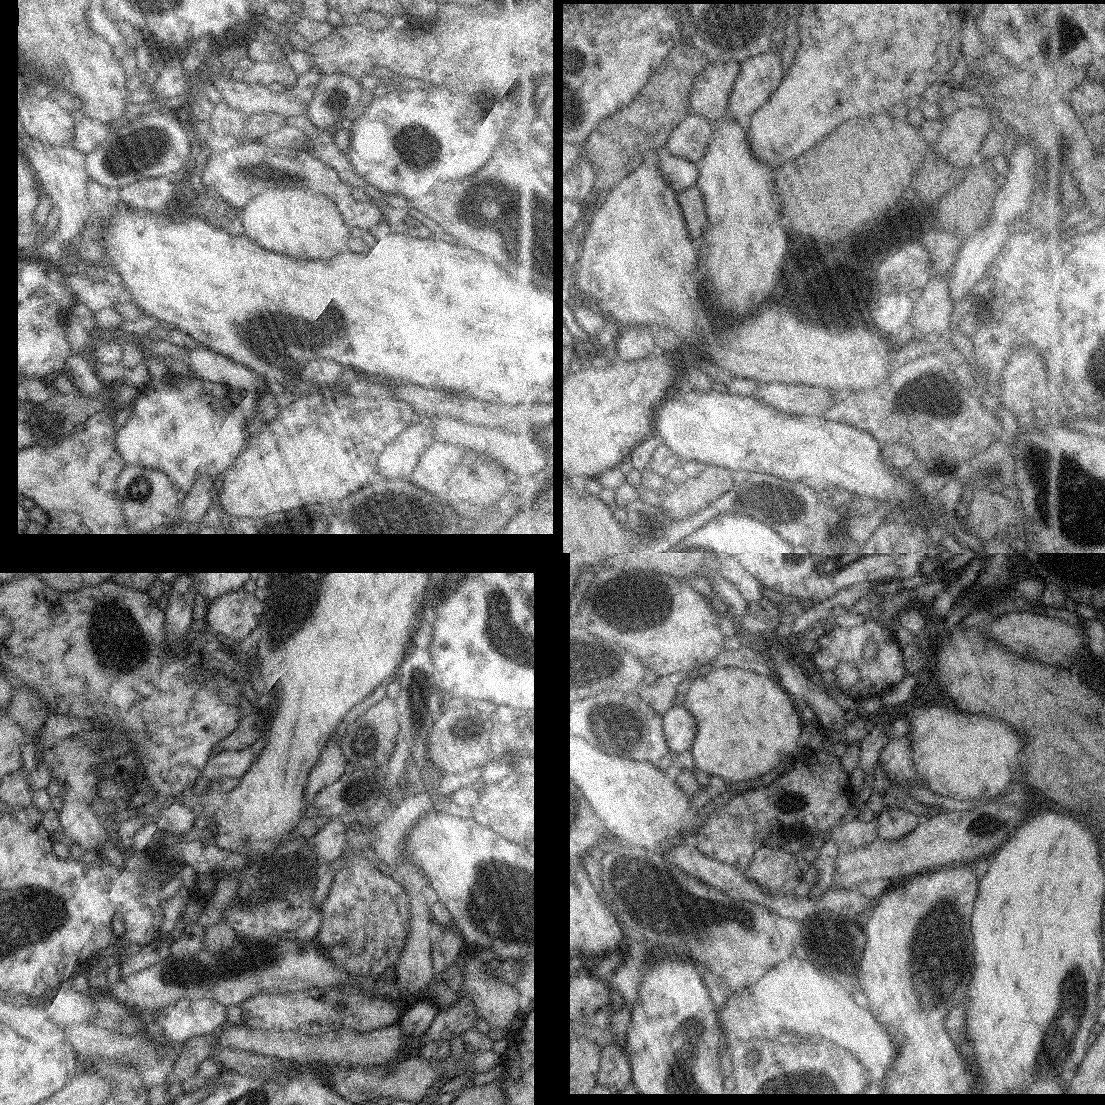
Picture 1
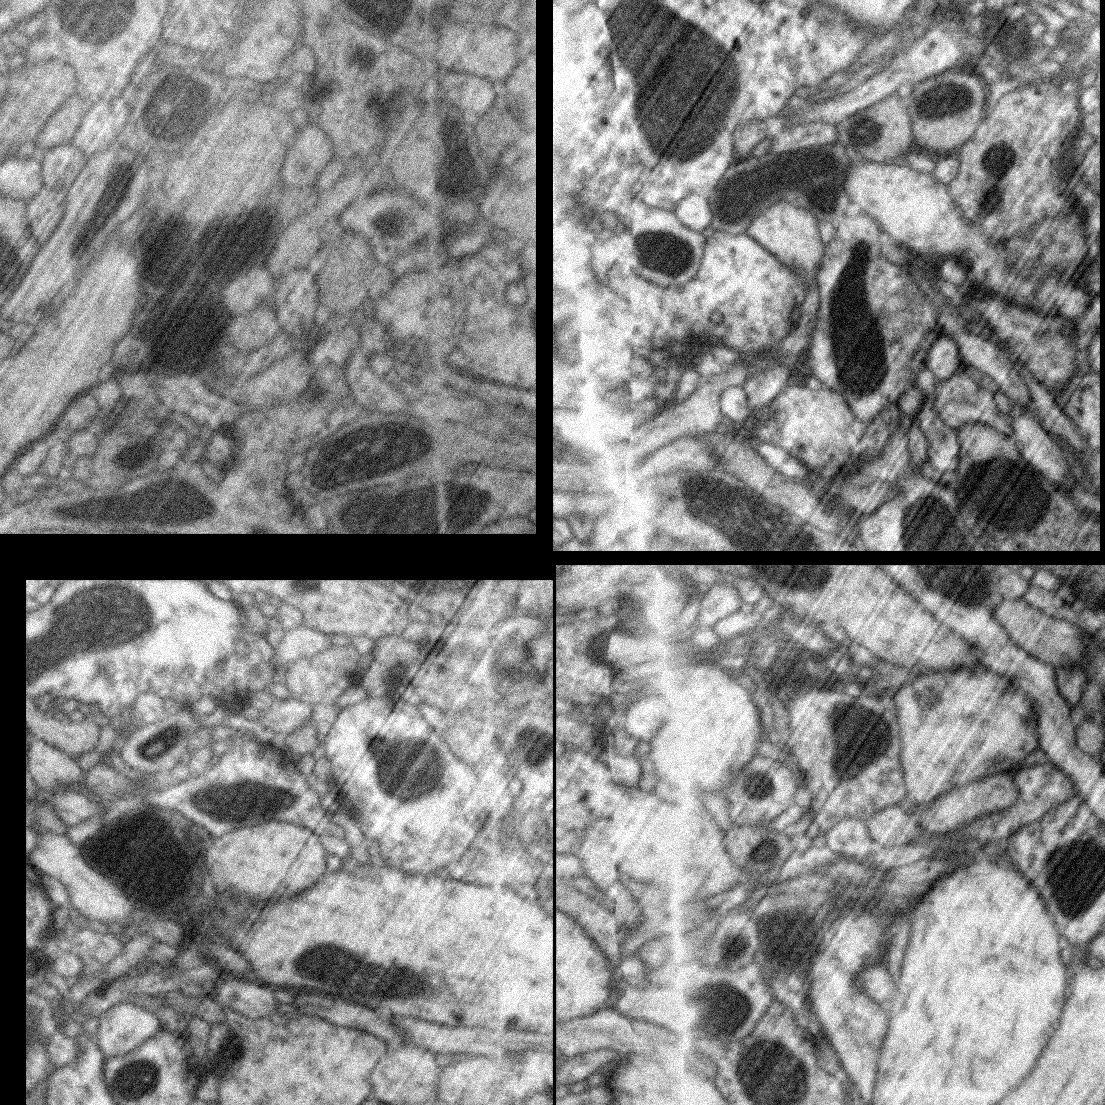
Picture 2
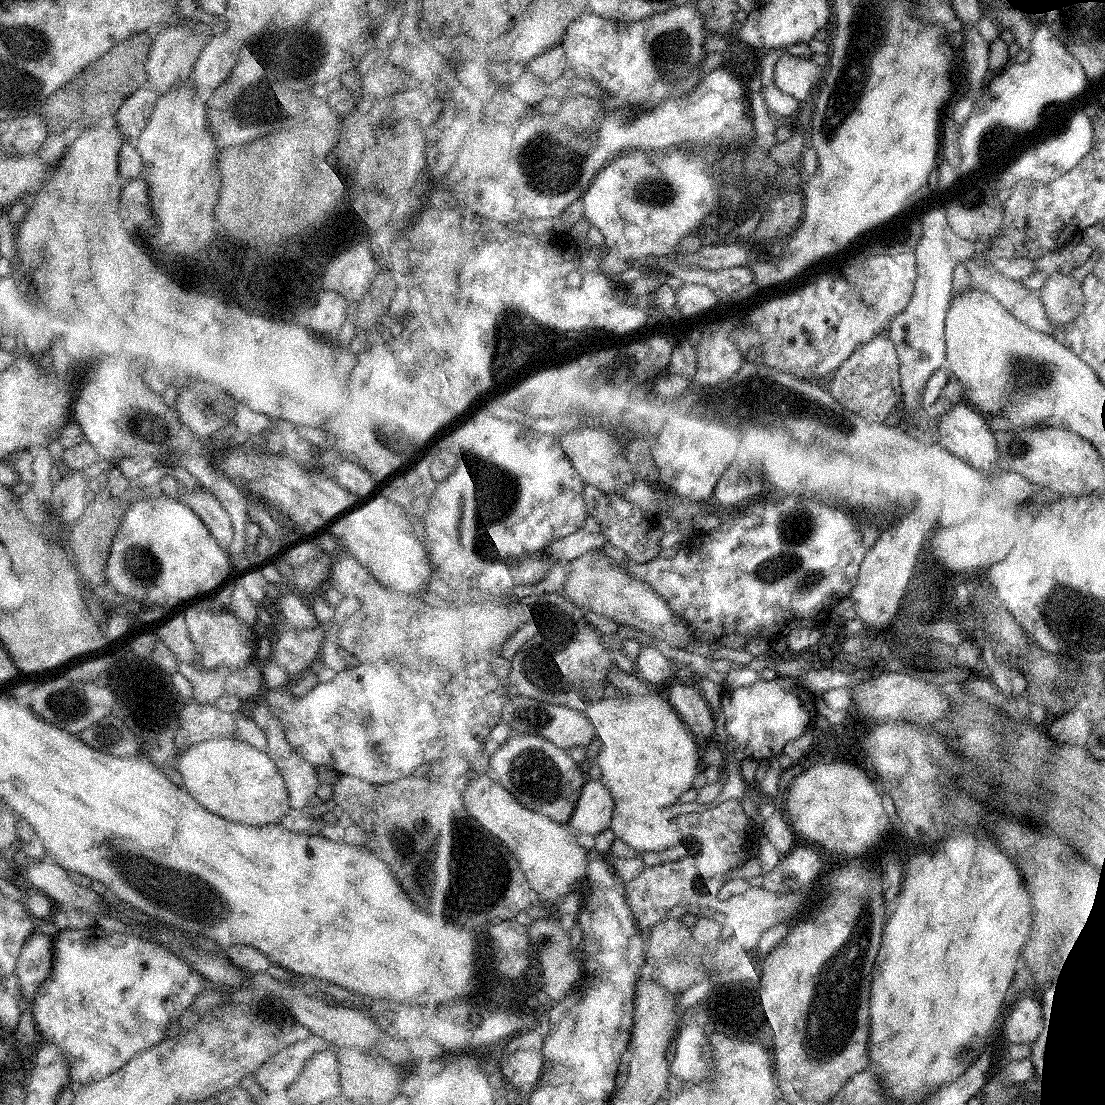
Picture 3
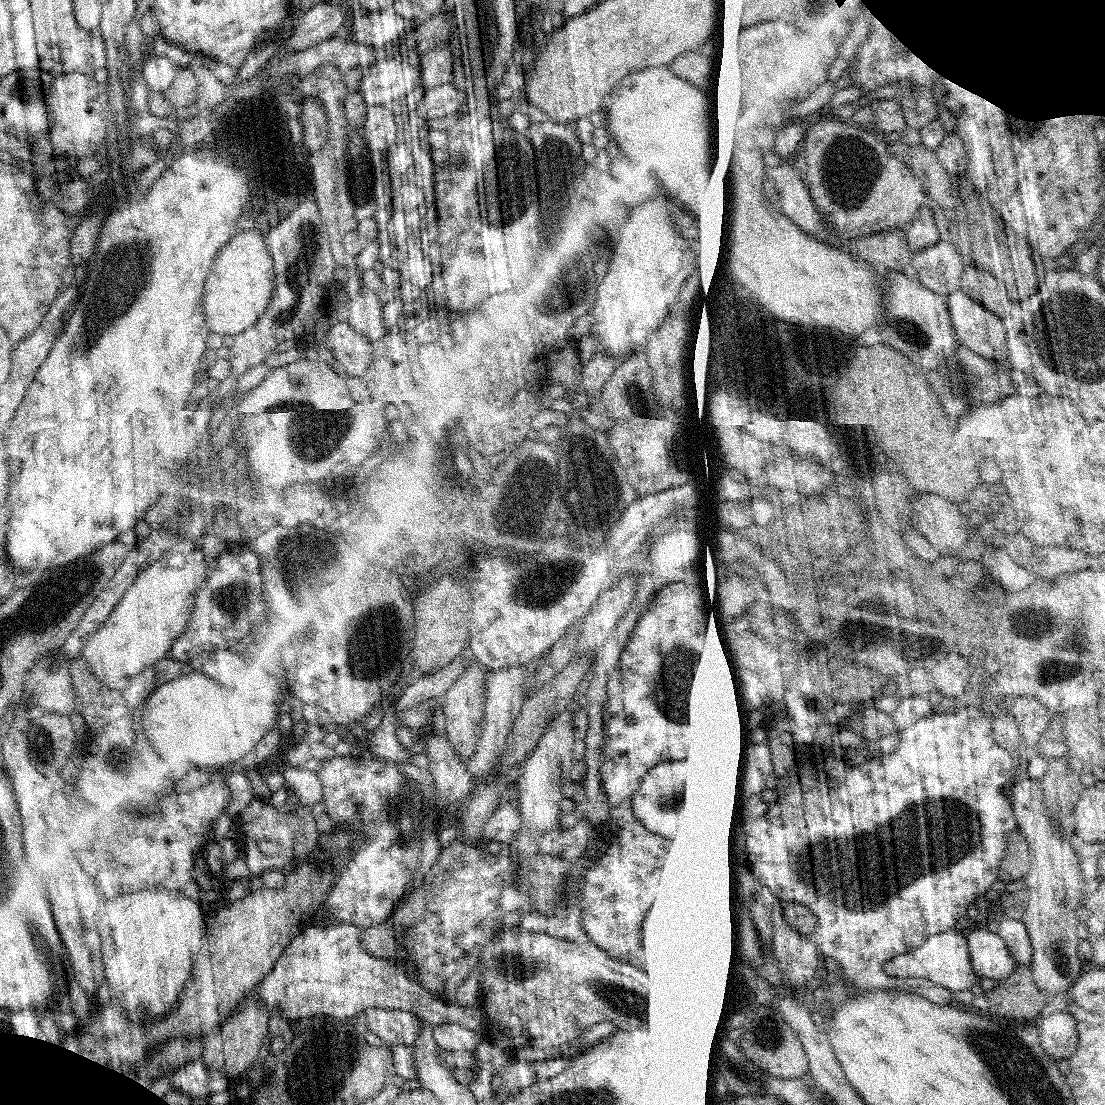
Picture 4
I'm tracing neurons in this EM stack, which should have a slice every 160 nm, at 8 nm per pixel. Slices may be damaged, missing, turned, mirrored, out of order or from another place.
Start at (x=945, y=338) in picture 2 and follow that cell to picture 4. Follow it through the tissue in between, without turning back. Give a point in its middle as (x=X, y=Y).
(x=455, y=1039)

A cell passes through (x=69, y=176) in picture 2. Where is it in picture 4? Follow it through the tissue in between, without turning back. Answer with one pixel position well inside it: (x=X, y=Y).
(x=939, y=267)

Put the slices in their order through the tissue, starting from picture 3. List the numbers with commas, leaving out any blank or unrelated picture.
3, 1, 4, 2

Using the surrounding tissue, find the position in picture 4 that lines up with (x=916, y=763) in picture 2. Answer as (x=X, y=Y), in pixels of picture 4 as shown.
(x=122, y=918)

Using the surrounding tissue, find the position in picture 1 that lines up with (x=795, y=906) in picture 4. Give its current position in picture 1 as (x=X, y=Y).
(x=233, y=749)

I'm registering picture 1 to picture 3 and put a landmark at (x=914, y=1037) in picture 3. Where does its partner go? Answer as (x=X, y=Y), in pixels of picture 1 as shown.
(x=1026, y=968)

